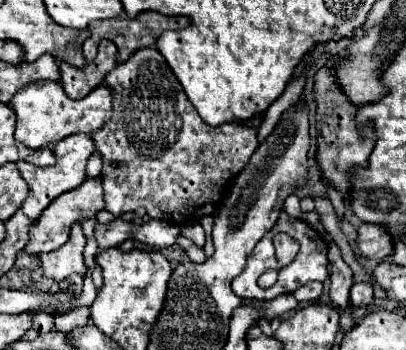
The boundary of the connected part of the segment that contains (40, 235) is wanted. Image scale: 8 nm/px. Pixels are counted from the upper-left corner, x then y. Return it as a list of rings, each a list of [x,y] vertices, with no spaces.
[[[103,176],[87,178],[83,182],[83,186],[79,186],[79,190],[69,190],[67,194],[55,198],[55,202],[51,202],[51,206],[47,206],[47,214],[43,214],[43,218],[39,218],[39,222],[35,222],[35,226],[29,232],[31,238],[29,238],[29,244],[27,244],[25,252],[41,254],[41,252],[51,252],[55,248],[61,248],[69,240],[69,232],[71,232],[71,226],[75,222],[95,218],[97,212],[103,210],[103,208],[105,208]]]

